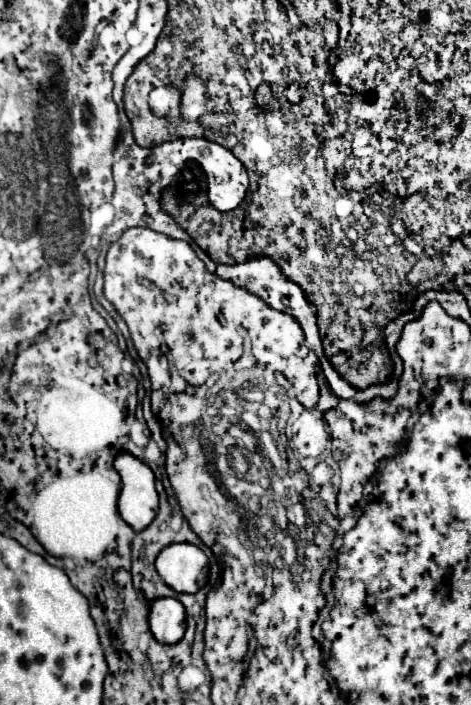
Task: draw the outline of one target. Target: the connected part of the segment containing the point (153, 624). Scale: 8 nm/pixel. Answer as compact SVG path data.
M160 598L148 604L148 624L154 638L162 644L176 644L186 630L184 606L176 598Z

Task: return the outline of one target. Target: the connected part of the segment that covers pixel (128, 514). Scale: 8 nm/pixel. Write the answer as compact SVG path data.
M118 452L114 468L122 478L122 492L118 498L118 510L126 524L134 530L146 528L158 512L156 478L150 466L138 460L130 452Z

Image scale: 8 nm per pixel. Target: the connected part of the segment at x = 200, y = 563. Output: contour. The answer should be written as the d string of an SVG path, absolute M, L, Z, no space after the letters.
M170 544L156 558L160 578L176 592L194 594L204 586L202 574L208 566L208 556L194 544Z

